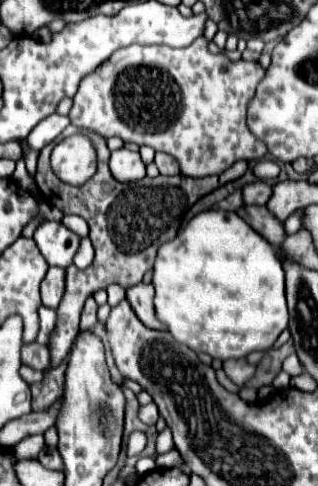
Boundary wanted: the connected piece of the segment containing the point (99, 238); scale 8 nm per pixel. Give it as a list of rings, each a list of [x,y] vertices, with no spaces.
[[[91,133],[93,147],[97,151],[97,173],[81,187],[63,183],[51,169],[49,165],[49,155],[55,143],[47,145],[39,153],[39,163],[37,163],[37,187],[41,193],[41,199],[47,201],[49,205],[59,207],[65,215],[79,215],[89,223],[91,229],[91,243],[95,247],[95,259],[91,267],[79,271],[77,267],[67,267],[67,285],[65,285],[65,295],[61,305],[57,307],[57,327],[51,337],[51,367],[57,367],[67,351],[71,349],[73,339],[79,333],[79,317],[83,311],[83,303],[87,297],[91,297],[95,291],[105,289],[111,283],[119,283],[121,287],[133,287],[141,283],[143,275],[153,269],[153,259],[157,255],[157,249],[161,243],[171,241],[181,225],[183,215],[187,209],[201,199],[203,195],[219,189],[221,185],[239,179],[249,163],[247,161],[237,161],[231,165],[227,171],[203,179],[193,179],[193,177],[143,177],[139,181],[131,183],[117,183],[109,171],[109,151],[105,145],[105,139]]]

